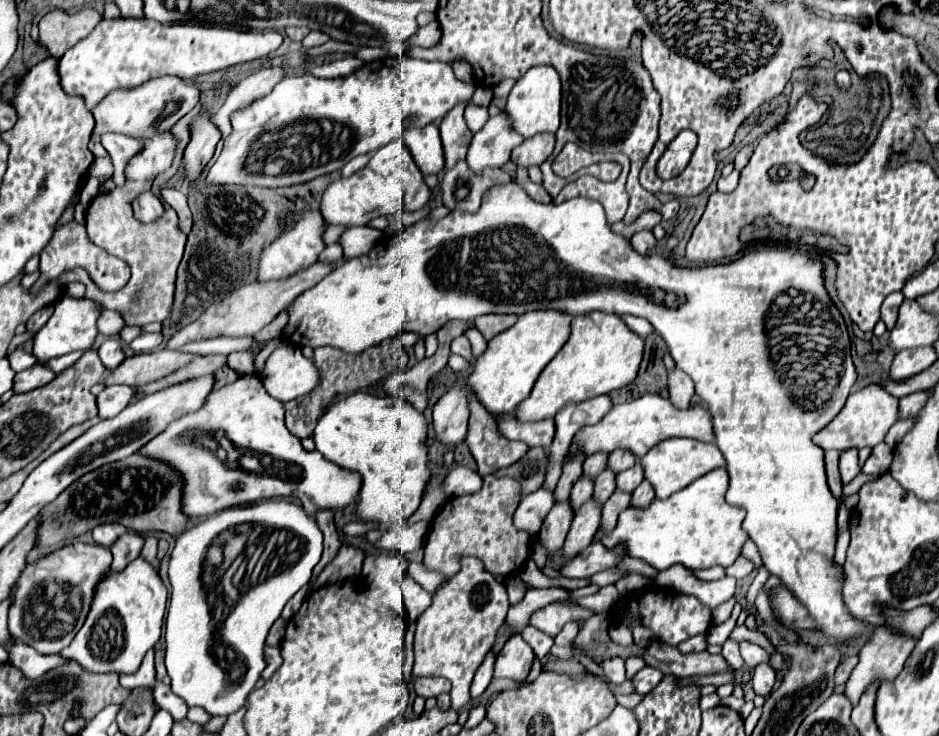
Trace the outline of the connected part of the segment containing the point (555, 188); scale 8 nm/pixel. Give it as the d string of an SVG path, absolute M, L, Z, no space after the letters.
M549 157L549 159L541 165L541 171L543 171L543 187L549 191L549 195L551 195L551 197L557 197L557 195L559 195L559 191L565 187L565 185L563 185L563 183L565 183L565 179L555 177L555 173L551 171L551 163L553 163L553 159Z

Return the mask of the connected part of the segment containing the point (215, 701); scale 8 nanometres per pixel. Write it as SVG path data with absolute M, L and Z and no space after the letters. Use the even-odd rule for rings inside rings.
M267 499L263 503L255 503L255 505L247 505L247 507L223 509L219 513L213 513L211 517L203 519L201 523L193 525L191 529L185 529L177 537L177 545L175 545L175 549L171 553L171 561L169 561L169 579L171 579L173 589L171 589L169 609L167 609L167 623L165 623L165 639L167 639L165 665L167 665L167 673L171 677L173 693L179 695L181 699L185 699L189 707L199 705L205 711L209 711L211 715L229 715L229 713L237 711L239 707L243 707L243 703L247 701L247 695L251 693L251 689L255 687L261 671L265 669L265 661L263 661L265 637L267 637L271 625L275 623L275 619L281 615L287 601L303 585L309 583L311 571L321 559L321 551L323 551L323 535L317 527L315 519L309 517L303 511L303 507L299 507L295 503L289 503L289 501L281 501L281 499ZM243 523L261 525L265 529L265 533L267 533L265 535L267 537L265 545L269 543L269 547L263 547L263 549L271 551L271 555L267 555L267 557L271 557L269 567L265 569L265 579L261 579L259 585L255 585L255 589L249 589L243 595L243 601L239 601L239 605L235 605L235 609L229 613L227 621L223 621L221 627L215 627L213 617L211 617L211 605L207 601L207 593L203 587L203 581L201 581L203 561L211 541L219 533L223 533L231 525L241 525ZM239 667L243 667L245 673L237 681L231 681L229 673L233 669L239 669Z

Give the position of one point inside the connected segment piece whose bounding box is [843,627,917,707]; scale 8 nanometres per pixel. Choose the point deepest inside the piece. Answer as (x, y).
(882, 658)

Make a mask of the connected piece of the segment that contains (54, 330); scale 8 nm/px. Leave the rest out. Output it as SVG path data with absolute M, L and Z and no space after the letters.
M63 295L55 301L55 313L51 315L51 319L45 323L45 327L35 335L33 339L33 355L37 357L39 363L49 361L51 357L59 357L71 351L85 351L89 349L99 331L97 331L97 321L99 315L103 313L103 305L99 305L99 301L91 301L91 299L75 299L69 295Z

